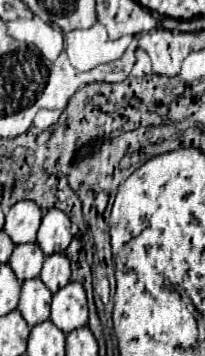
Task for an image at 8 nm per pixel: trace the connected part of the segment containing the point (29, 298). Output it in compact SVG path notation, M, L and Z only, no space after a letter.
M32 278L22 284L18 310L22 312L28 326L36 326L50 318L50 302L52 302L52 292L40 278Z

